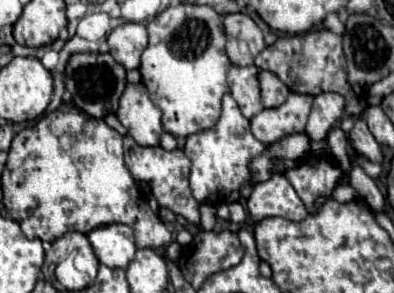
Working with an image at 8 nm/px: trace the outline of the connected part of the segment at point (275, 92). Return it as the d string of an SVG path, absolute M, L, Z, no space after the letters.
M264 70L260 74L260 90L262 90L262 102L264 102L264 108L278 108L286 102L290 90L288 86L272 72Z

